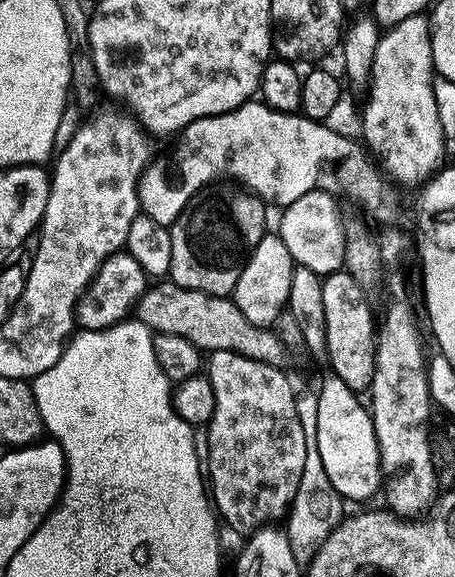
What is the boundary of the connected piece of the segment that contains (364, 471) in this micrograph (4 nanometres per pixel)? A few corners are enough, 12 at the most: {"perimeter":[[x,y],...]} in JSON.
{"perimeter":[[326,375],[318,449],[344,499],[383,485],[373,415]]}

